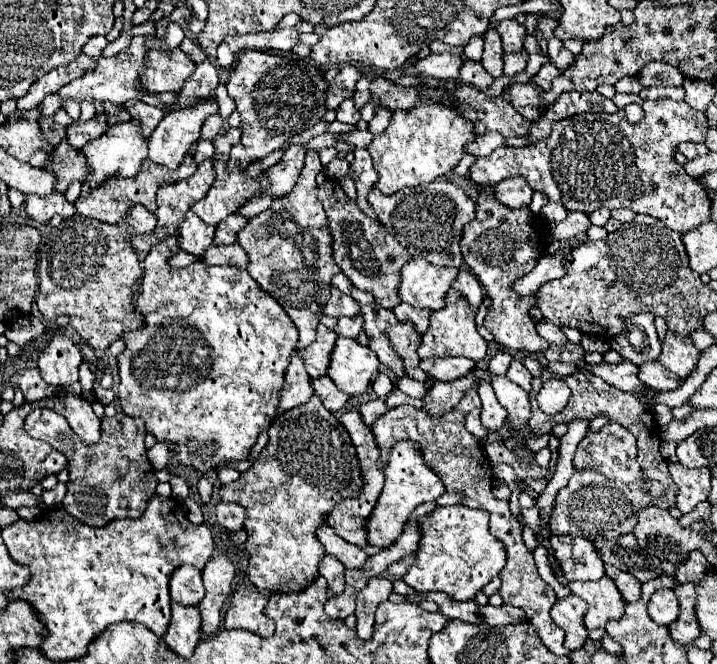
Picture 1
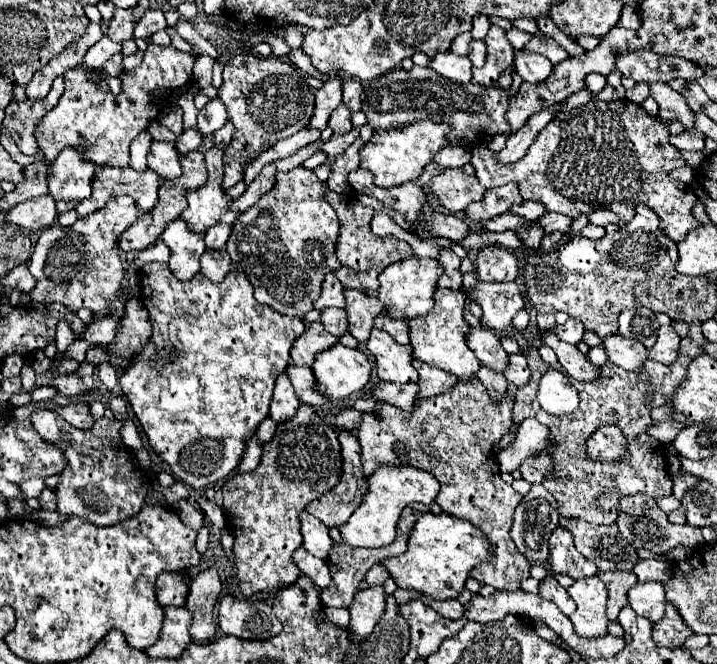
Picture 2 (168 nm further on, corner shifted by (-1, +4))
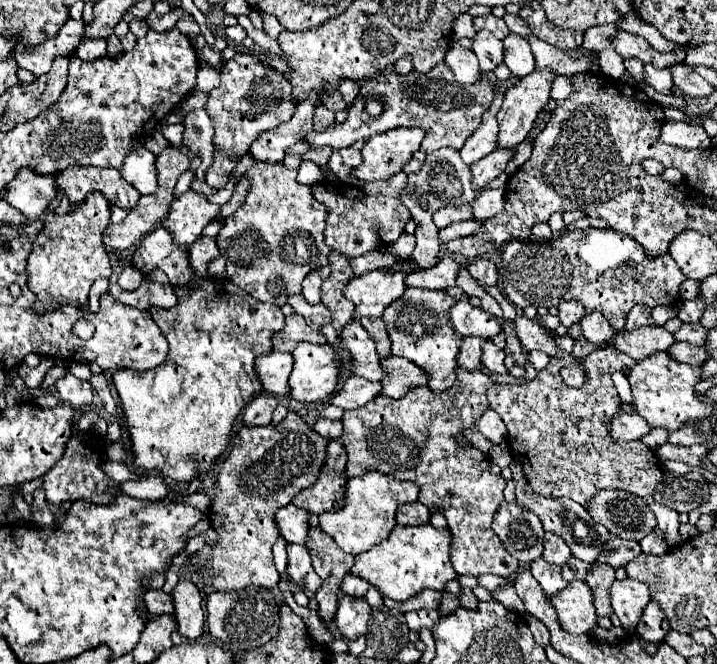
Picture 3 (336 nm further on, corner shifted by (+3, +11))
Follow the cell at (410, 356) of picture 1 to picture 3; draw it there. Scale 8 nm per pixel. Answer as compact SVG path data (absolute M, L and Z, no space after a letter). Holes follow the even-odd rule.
M350 321L342 329L340 341L342 347L350 353L352 375L360 375L370 381L380 381L380 377L384 377L384 373L380 373L380 355L376 353L372 339L368 333L364 333L358 321Z

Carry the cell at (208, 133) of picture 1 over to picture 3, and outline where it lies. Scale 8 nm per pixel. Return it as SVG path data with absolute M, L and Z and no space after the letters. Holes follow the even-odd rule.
M194 109L184 117L184 139L182 145L188 149L190 157L200 157L200 169L206 173L212 163L212 119L204 109Z

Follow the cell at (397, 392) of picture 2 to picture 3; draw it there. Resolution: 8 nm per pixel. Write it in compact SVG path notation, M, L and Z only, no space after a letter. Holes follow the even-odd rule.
M352 375L344 381L342 389L334 393L334 397L330 399L330 405L336 405L344 411L358 409L358 407L366 405L368 401L372 401L378 393L380 393L380 383L372 383L364 377Z

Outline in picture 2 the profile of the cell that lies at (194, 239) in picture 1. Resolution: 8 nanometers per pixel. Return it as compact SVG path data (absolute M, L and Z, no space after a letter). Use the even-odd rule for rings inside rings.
M176 218L162 232L162 240L172 250L172 256L168 262L168 266L172 266L172 272L176 272L176 276L180 278L196 276L200 270L198 260L206 250L204 234L192 232L182 218Z

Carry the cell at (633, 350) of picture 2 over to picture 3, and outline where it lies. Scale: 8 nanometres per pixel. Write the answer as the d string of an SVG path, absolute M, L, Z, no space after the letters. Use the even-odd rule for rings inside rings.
M586 313L580 319L580 327L582 327L584 337L592 343L598 343L598 345L612 341L612 337L616 335L616 331L608 325L608 321L600 313Z

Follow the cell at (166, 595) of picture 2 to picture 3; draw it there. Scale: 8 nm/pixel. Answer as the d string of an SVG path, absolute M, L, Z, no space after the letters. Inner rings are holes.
M156 589L146 591L146 593L144 593L144 597L142 597L142 601L144 601L144 605L146 605L146 609L148 609L148 613L150 613L152 617L174 613L172 597L170 597L168 593L160 591L160 589L158 589L158 591L156 591Z

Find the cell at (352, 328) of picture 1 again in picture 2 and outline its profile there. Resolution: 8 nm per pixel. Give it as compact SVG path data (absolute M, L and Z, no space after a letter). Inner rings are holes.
M324 308L322 324L328 332L332 332L338 338L342 338L348 332L348 316L344 310L338 310L338 308Z

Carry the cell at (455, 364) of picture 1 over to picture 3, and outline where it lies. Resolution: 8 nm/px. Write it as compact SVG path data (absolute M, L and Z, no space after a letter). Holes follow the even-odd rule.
M388 357L380 361L380 367L384 371L384 377L380 379L382 395L386 397L402 397L408 389L414 389L416 385L424 385L424 371L410 361L404 361L400 357Z

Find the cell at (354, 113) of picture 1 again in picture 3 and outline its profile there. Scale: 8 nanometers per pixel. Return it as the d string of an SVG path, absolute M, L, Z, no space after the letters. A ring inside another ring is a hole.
M318 105L314 113L314 131L324 131L330 125L334 125L334 111L326 109L324 105Z

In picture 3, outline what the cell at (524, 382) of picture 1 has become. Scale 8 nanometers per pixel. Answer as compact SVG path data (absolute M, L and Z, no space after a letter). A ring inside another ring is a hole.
M484 341L484 345L482 345L482 355L480 355L480 363L482 363L488 371L506 375L508 369L504 367L504 357L506 357L506 353L504 353L500 347L496 347L496 345L490 343L490 341Z

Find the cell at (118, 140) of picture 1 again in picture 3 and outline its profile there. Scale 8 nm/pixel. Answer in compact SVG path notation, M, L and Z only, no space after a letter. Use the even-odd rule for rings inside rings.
M20 169L20 173L6 185L4 201L18 209L24 217L36 219L56 197L56 177L38 175L32 169Z

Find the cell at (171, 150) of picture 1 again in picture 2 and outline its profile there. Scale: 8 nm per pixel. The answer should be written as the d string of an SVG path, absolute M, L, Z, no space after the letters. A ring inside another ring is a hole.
M152 142L148 152L148 168L158 172L162 178L178 178L182 174L180 152L174 142Z

